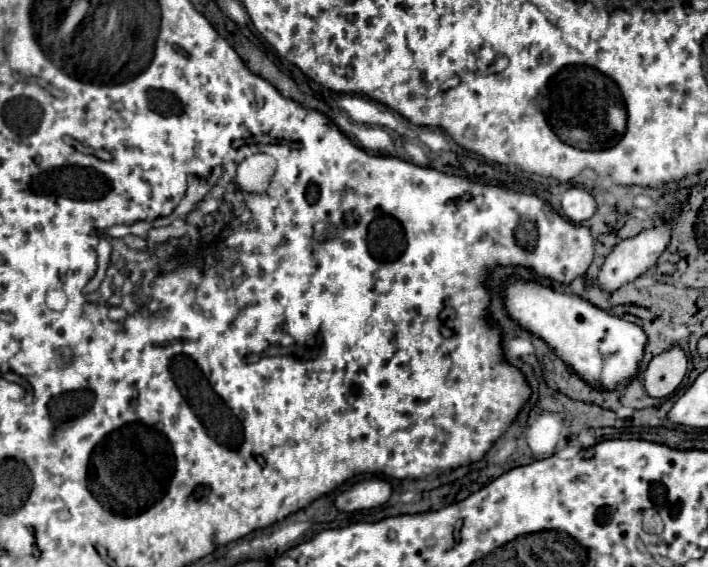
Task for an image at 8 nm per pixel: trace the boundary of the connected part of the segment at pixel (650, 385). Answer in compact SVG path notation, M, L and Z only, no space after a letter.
M672 346L666 352L654 356L644 372L644 388L654 398L670 396L688 370L688 356L680 346Z

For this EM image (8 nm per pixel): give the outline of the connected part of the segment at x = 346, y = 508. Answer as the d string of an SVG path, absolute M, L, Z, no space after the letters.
M368 478L352 484L348 490L340 492L334 500L340 512L354 512L354 510L368 510L384 504L390 498L390 482L386 478Z

